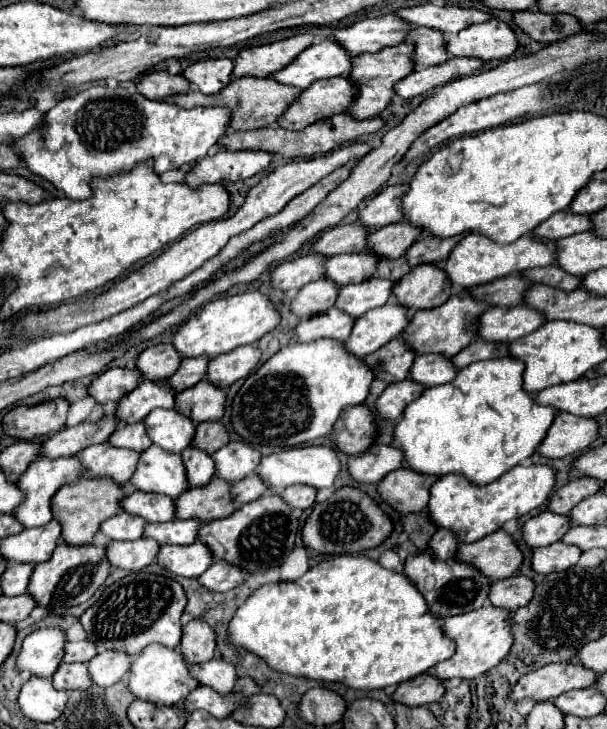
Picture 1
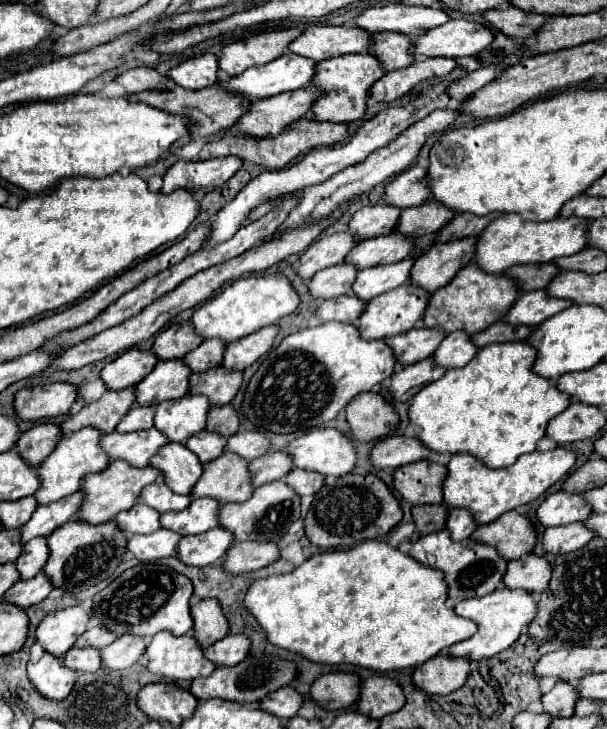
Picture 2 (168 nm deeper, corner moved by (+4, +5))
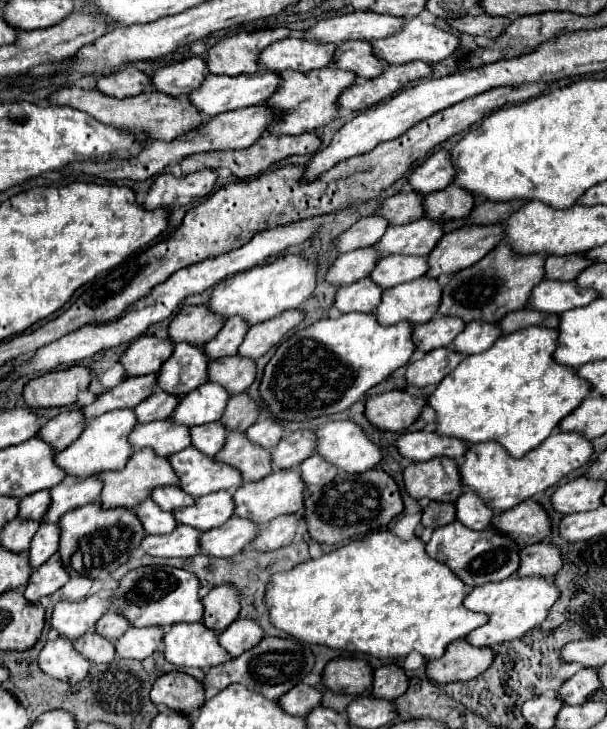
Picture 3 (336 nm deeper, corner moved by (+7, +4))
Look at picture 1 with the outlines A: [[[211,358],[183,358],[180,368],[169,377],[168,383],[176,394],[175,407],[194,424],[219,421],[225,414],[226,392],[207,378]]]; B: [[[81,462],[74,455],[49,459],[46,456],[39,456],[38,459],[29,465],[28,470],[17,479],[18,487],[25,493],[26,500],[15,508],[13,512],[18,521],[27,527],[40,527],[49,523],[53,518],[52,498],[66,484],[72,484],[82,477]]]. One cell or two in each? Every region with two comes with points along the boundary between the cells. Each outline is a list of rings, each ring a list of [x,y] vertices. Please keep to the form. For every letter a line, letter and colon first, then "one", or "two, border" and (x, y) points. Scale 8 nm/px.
A: two, border (206, 378), (202, 378), (192, 386), (184, 388), (177, 393)
B: one

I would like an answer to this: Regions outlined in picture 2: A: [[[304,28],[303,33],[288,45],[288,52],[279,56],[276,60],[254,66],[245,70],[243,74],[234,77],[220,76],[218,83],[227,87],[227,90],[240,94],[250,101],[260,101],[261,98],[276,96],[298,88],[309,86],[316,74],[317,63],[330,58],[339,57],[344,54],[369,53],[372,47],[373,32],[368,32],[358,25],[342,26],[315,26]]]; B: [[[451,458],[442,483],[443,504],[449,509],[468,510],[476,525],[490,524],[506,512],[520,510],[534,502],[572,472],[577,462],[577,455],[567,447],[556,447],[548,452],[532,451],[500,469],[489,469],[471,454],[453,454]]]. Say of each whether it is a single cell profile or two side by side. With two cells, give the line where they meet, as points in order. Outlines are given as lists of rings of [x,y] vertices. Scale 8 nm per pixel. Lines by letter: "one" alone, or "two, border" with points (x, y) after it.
A: two, border (288, 52), (291, 51), (311, 57), (317, 62)
B: one

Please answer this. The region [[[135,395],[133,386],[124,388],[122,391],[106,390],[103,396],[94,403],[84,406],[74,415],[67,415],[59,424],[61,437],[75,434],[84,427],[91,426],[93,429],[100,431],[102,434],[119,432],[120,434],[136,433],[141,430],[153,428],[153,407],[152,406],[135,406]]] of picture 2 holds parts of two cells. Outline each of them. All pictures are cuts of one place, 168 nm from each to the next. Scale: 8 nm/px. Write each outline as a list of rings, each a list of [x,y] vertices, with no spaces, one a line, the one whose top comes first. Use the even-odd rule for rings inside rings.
[[[133,386],[122,391],[106,390],[103,396],[94,403],[84,406],[74,415],[67,415],[59,424],[61,437],[75,434],[84,427],[91,426],[102,434],[112,433],[116,425],[135,406]]]
[[[137,405],[130,407],[128,413],[116,425],[115,432],[120,434],[136,433],[150,428],[153,428],[153,407]]]

